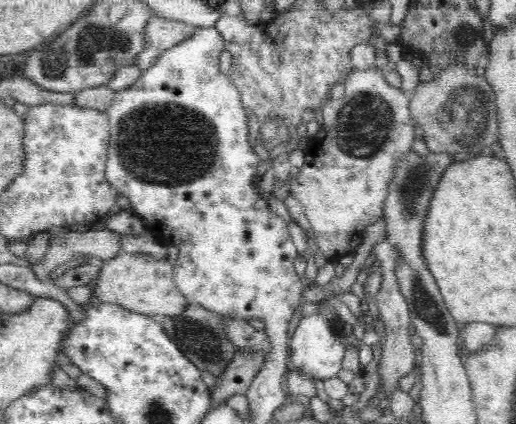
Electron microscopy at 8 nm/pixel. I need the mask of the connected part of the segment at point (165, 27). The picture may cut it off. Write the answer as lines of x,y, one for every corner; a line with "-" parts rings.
150,16
144,28
146,48
136,56
134,66
146,71
154,66
160,54
190,38
197,29
182,21

